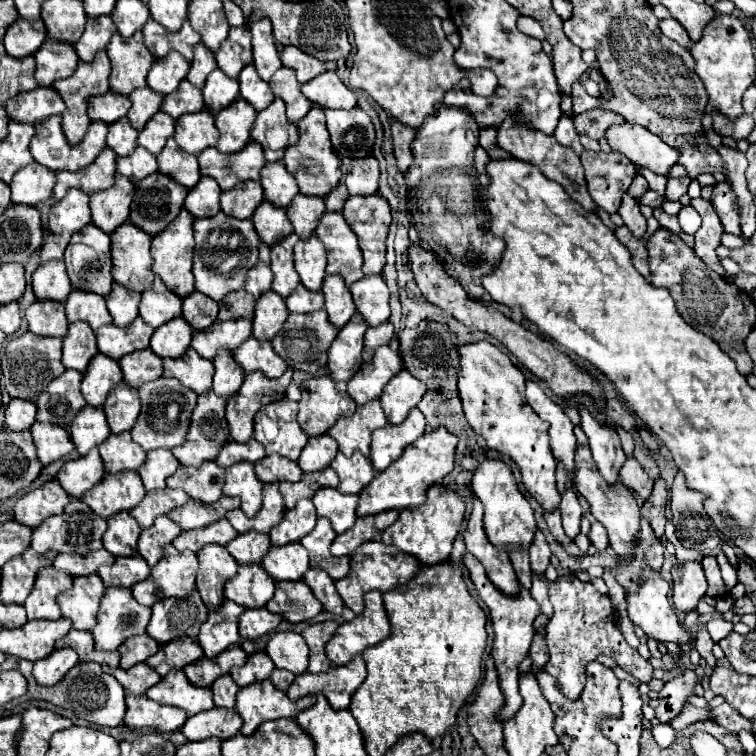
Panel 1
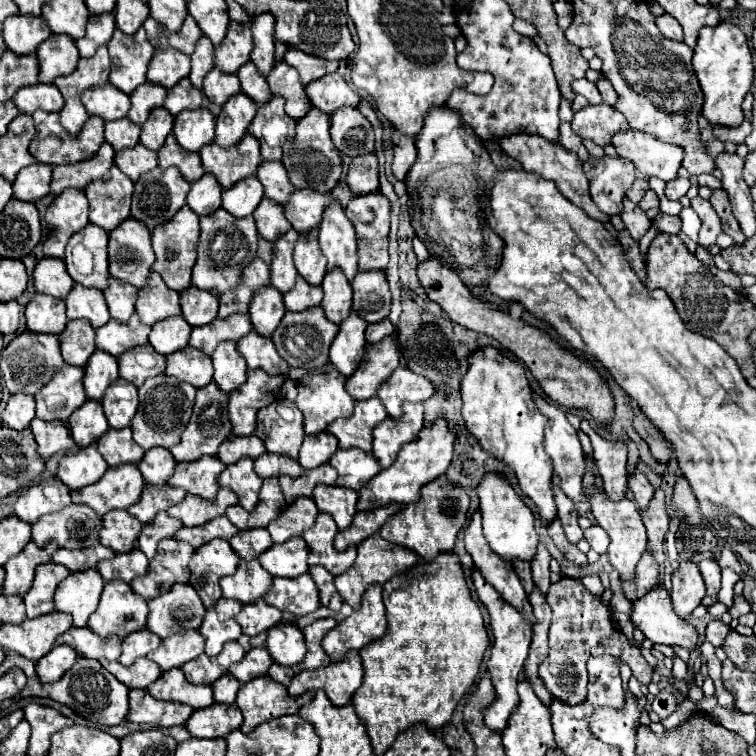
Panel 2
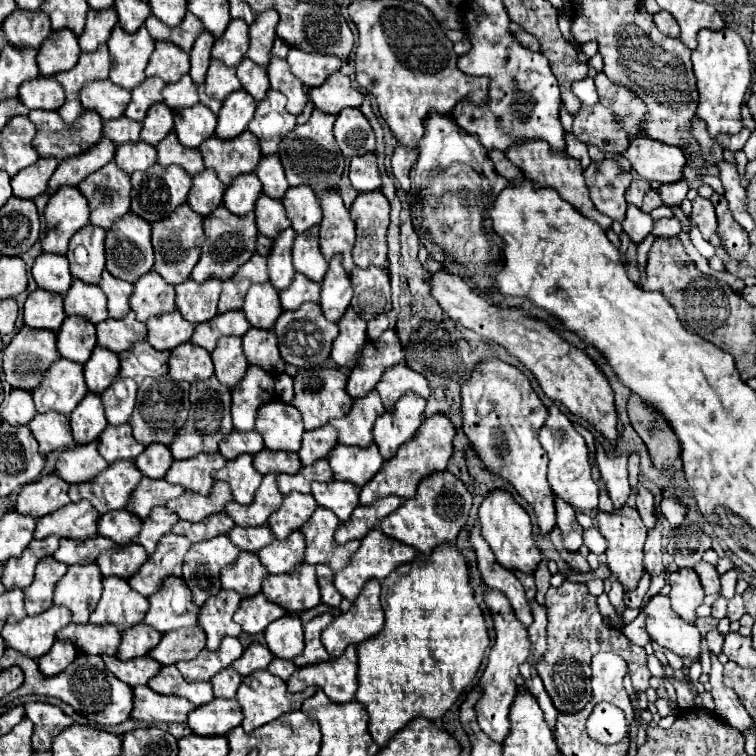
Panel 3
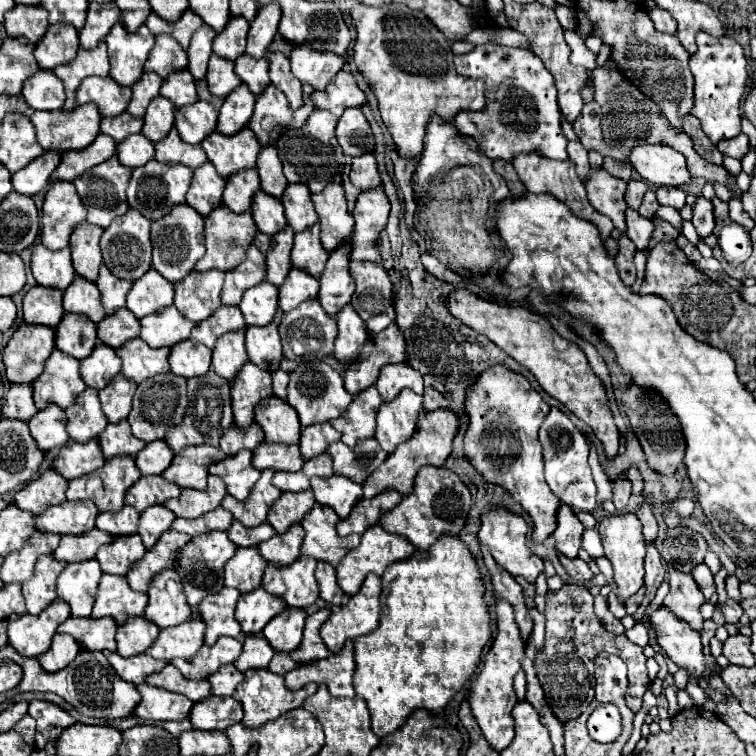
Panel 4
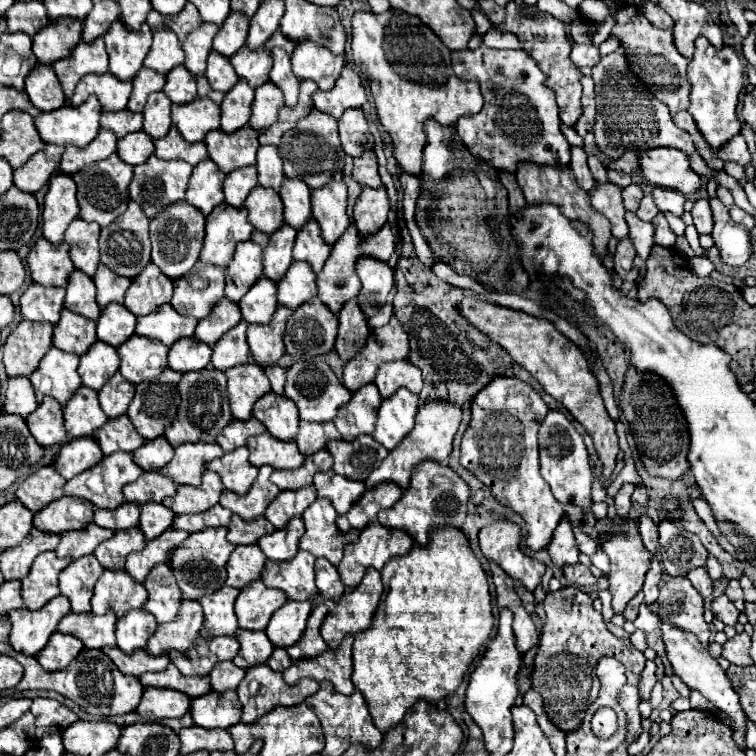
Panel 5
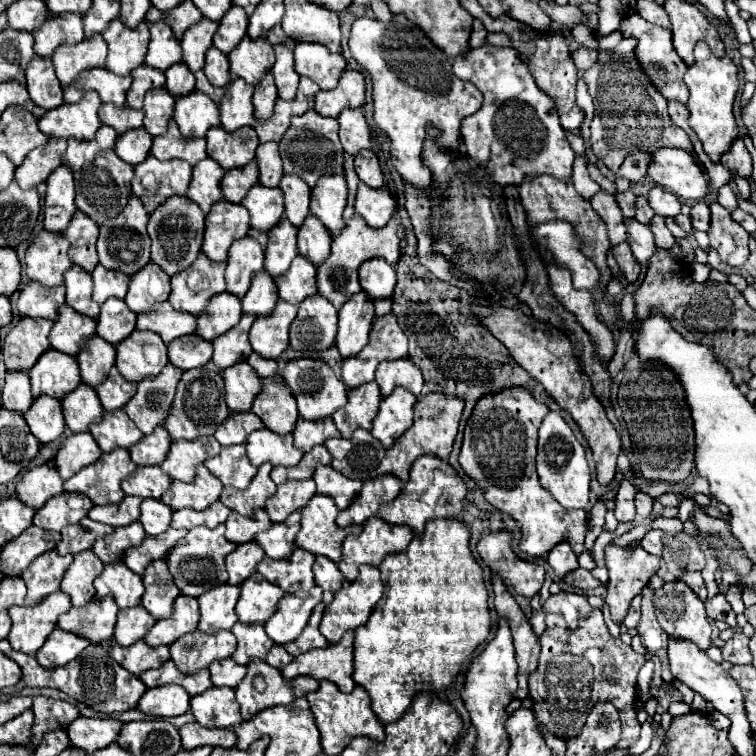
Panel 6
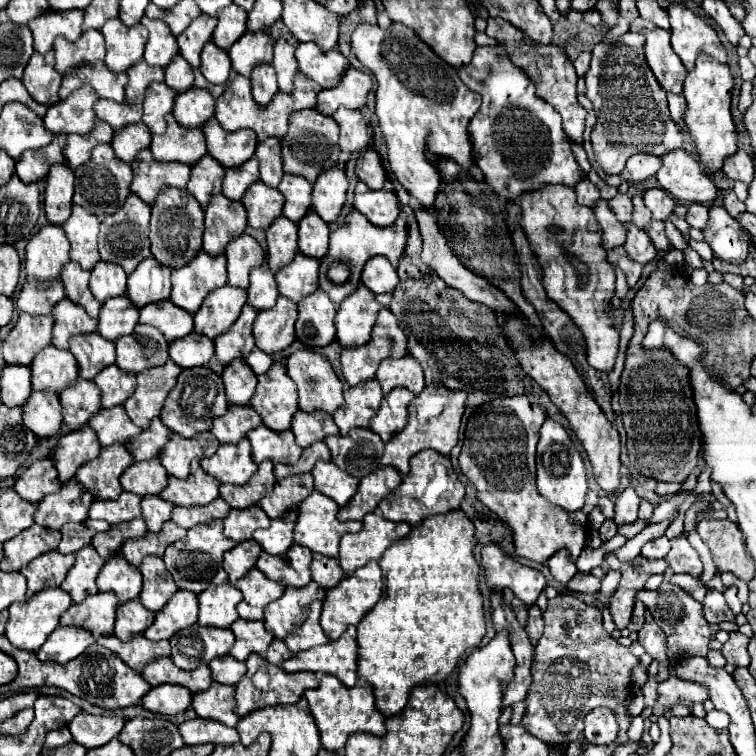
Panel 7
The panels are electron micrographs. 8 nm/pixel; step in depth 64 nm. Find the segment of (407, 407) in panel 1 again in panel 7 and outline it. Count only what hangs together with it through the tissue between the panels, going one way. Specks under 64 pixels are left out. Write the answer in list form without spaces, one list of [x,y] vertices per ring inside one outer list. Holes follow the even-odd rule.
[[[412,356],[382,360],[380,368],[376,372],[376,380],[382,386],[384,396],[396,386],[404,386],[414,394],[420,394],[424,388],[422,366],[416,364],[416,360]]]

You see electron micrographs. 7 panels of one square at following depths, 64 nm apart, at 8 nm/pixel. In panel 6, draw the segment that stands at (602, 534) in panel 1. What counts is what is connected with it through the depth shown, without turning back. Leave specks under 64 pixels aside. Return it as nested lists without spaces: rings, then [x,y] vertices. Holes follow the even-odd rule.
[[[510,388],[508,392],[484,396],[478,400],[470,416],[474,430],[466,430],[462,452],[460,452],[462,470],[482,488],[484,498],[494,508],[512,516],[518,522],[522,532],[520,550],[536,560],[548,556],[548,552],[560,542],[568,542],[578,556],[584,550],[584,536],[588,530],[588,518],[583,509],[566,509],[556,500],[552,500],[552,496],[548,496],[544,488],[540,488],[540,482],[536,476],[536,440],[538,440],[538,426],[546,414],[548,414],[548,406],[536,402],[532,394],[524,388]]]

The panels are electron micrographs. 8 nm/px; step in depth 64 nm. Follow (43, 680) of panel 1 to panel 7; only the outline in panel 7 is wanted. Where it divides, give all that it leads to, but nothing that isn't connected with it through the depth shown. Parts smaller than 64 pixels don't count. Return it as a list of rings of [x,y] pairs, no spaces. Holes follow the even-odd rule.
[[[60,626],[42,644],[42,648],[38,650],[36,656],[42,662],[58,662],[58,664],[64,664],[64,662],[68,662],[72,658],[48,658],[48,656],[74,656],[74,658],[78,658],[90,644],[94,644],[94,636],[86,628]]]

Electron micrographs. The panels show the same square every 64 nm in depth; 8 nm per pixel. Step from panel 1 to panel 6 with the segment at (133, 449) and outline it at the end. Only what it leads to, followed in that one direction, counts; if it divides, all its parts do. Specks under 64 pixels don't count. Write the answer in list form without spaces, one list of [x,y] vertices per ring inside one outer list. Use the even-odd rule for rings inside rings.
[[[124,410],[104,412],[102,422],[92,424],[90,432],[104,452],[114,448],[130,448],[144,436]]]

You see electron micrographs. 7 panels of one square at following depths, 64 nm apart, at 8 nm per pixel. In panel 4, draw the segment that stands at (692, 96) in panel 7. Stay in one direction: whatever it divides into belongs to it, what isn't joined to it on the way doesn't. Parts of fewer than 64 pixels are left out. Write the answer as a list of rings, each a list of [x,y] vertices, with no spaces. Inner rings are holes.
[[[700,32],[696,36],[696,46],[696,54],[690,58],[690,72],[694,76],[694,106],[690,114],[700,120],[700,126],[712,144],[718,144],[740,132],[740,98],[746,90],[748,60],[742,46],[730,36],[714,40],[706,32]]]

